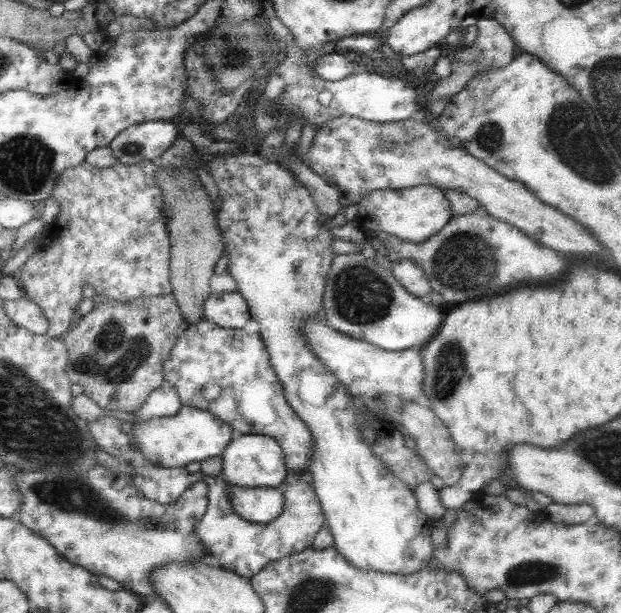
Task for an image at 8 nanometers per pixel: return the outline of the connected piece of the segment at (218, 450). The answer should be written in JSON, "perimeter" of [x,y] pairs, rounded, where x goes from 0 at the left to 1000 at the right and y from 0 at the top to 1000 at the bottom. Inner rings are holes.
{"perimeter":[[[295,662],[282,679],[245,682],[240,688],[214,695],[208,708],[211,721],[219,721],[242,754],[274,763],[296,762],[306,754],[324,755],[329,749],[354,744],[374,713],[380,711],[374,698],[345,675],[308,662]]]}

